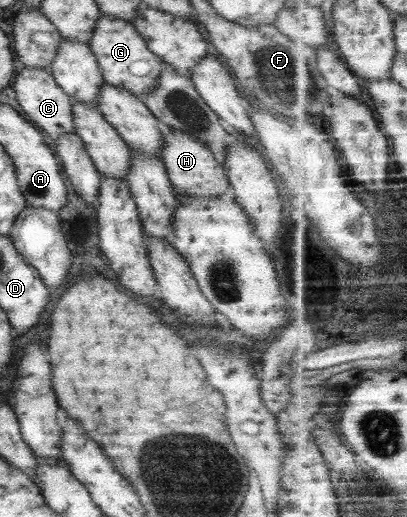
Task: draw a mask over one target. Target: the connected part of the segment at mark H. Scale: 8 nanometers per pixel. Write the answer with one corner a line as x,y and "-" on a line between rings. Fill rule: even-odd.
162,127
162,132
164,135
161,158
174,192
187,196
203,196
203,198
222,196
229,185
227,171
223,165
218,164
206,143
173,128

